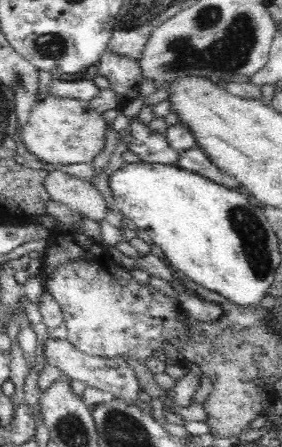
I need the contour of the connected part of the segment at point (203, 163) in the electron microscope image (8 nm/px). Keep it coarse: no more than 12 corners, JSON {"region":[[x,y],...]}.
{"region":[[197,145],[178,153],[177,165],[229,189],[240,183],[218,169]]}

